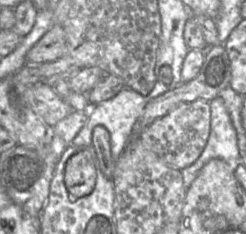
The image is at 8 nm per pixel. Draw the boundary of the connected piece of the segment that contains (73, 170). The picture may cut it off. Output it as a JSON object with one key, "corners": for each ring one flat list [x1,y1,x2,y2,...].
{"corners":[[83,151,75,153,66,163,64,182,68,192,74,197,89,195,96,185,97,171,92,157,87,157]]}

